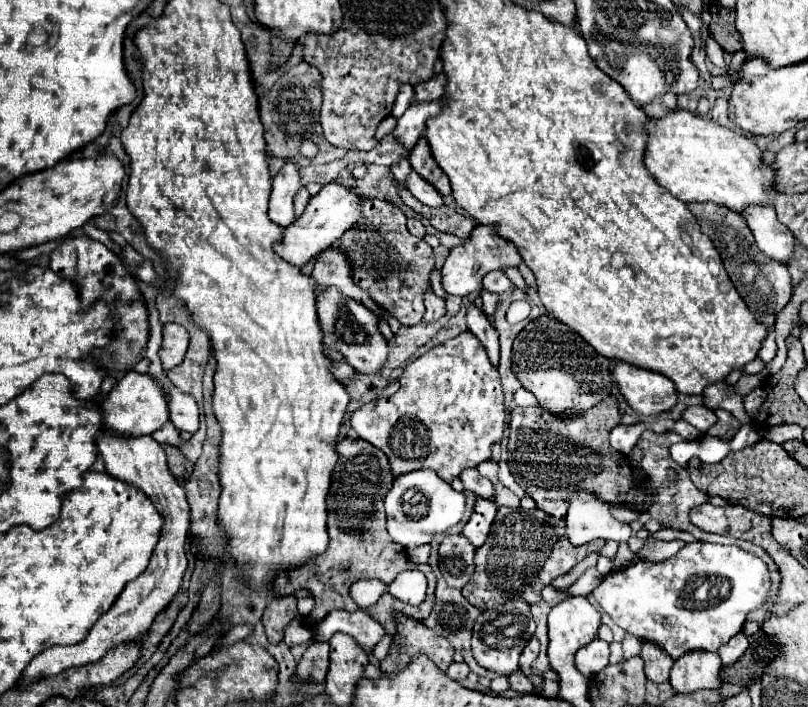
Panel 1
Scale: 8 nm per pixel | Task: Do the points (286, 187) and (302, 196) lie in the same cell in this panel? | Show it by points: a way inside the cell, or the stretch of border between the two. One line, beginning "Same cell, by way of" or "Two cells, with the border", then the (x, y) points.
Two cells, with the border (297, 216), (295, 216), (294, 213), (293, 198), (296, 196), (296, 193), (303, 186)

